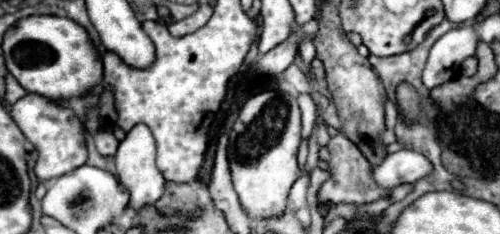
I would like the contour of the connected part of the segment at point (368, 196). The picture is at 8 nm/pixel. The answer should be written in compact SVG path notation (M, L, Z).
M343 134L333 136L327 144L327 150L331 154L329 180L325 180L325 184L319 190L319 200L321 202L329 200L333 204L341 204L341 202L367 204L367 202L375 202L379 198L389 198L391 196L391 190L381 190L381 186L377 186L377 182L373 182L369 162L361 154L361 150L353 142L349 142L349 138L345 138Z

